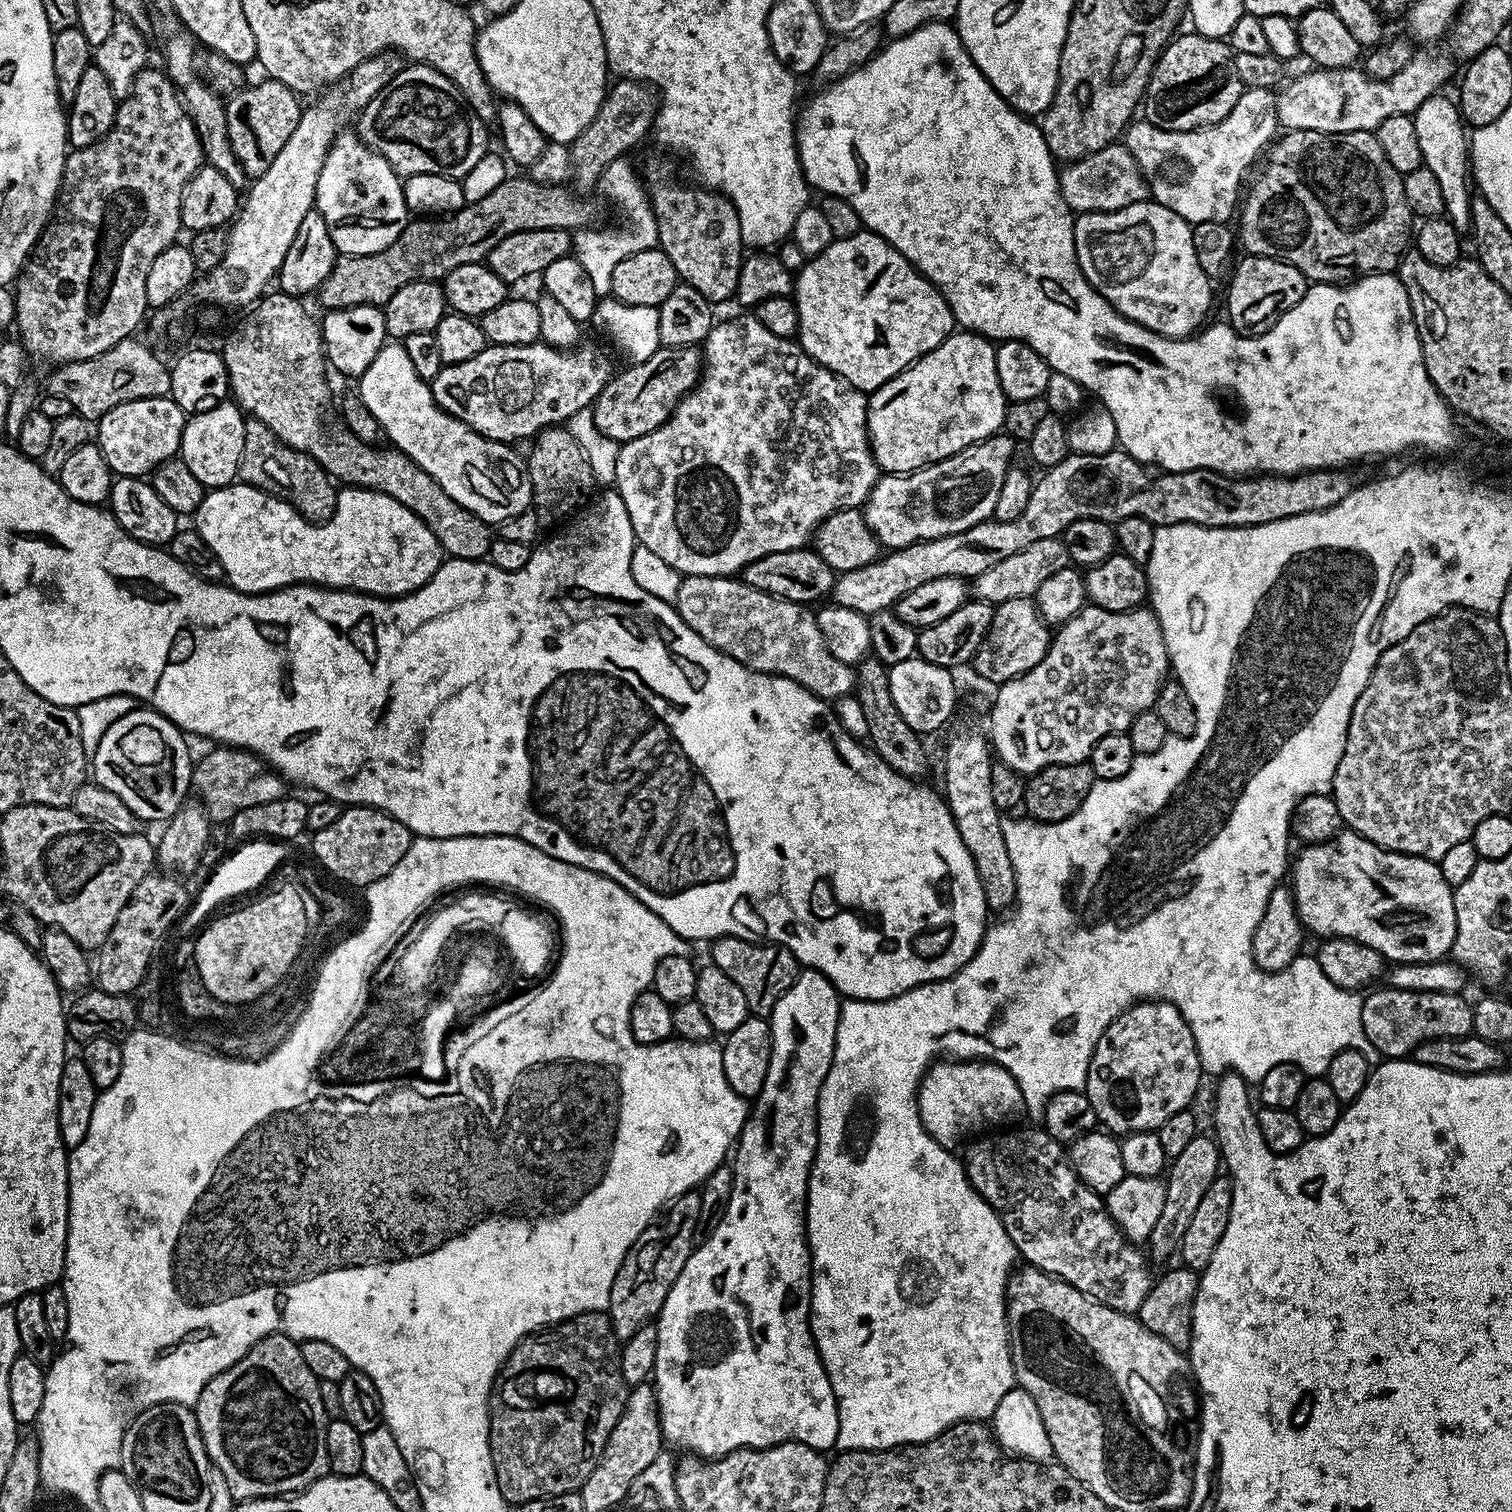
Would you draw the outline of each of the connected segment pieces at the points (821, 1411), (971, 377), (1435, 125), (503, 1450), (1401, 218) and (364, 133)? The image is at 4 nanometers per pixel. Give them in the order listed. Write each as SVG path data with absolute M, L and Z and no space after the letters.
M815 970L801 971L790 990L778 998L778 1006L774 1006L770 1023L772 1025L772 1049L770 1050L770 1066L766 1070L766 1082L760 1095L755 1097L748 1113L748 1120L740 1132L740 1138L734 1148L734 1190L730 1198L730 1206L726 1206L726 1214L722 1222L710 1234L704 1244L693 1247L686 1266L682 1266L682 1274L678 1274L678 1282L666 1294L666 1302L660 1315L656 1317L656 1333L658 1334L658 1354L654 1358L654 1370L651 1379L656 1389L656 1405L660 1411L660 1431L663 1439L678 1447L685 1453L715 1458L725 1456L739 1448L769 1448L775 1444L795 1442L811 1448L830 1450L836 1448L836 1439L840 1433L838 1422L838 1406L834 1398L834 1390L830 1386L830 1378L826 1374L824 1364L820 1361L820 1351L812 1337L810 1317L812 1315L812 1252L808 1248L806 1231L806 1201L808 1198L808 1176L812 1173L812 1165L816 1158L816 1103L820 1097L820 1088L824 1084L826 1074L834 1058L834 1046L840 1021L840 1005L842 997L834 985Z
M956 330L937 348L915 360L912 367L899 372L868 396L868 445L881 473L916 472L927 464L958 454L958 450L966 450L966 446L997 435L1003 429L1009 403L998 382L996 344L976 332Z
M1444 94L1426 98L1422 106L1412 116L1414 130L1418 133L1418 142L1422 149L1423 167L1438 178L1438 187L1442 189L1444 215L1455 228L1467 229L1472 223L1472 197L1470 188L1470 136L1466 131L1463 116L1457 101L1447 100Z
M583 1312L524 1337L508 1355L488 1397L488 1441L498 1490L509 1505L579 1492L590 1478L628 1400L630 1386L622 1378L621 1347L604 1312Z
M1291 130L1285 131L1267 149L1266 157L1268 156L1268 161L1264 164L1264 169L1260 172L1260 177L1257 178L1256 181L1252 184L1252 189L1247 189L1246 195L1242 200L1242 207L1238 212L1238 220L1240 216L1240 232L1238 228L1238 240L1242 245L1244 244L1244 252L1250 256L1265 256L1266 258L1274 258L1275 260L1281 260L1282 262L1286 262L1290 266L1294 266L1297 270L1300 271L1304 277L1307 278L1310 282L1315 282L1318 284L1330 284L1333 282L1348 282L1353 278L1359 277L1361 274L1375 274L1378 272L1390 272L1395 273L1397 269L1400 267L1400 262L1404 258L1404 253L1409 251L1410 241L1414 236L1414 214L1410 210L1410 202L1406 202L1406 190L1404 189L1404 177L1398 171L1394 170L1394 166L1390 166L1389 160L1386 159L1386 154L1382 151L1382 146L1378 146L1378 138L1376 137L1375 132L1343 132L1342 134L1326 134L1325 132L1319 132L1318 130L1298 130L1297 132L1293 132Z
M409 63L400 73L376 94L372 101L358 113L354 131L368 147L373 148L393 168L397 176L436 174L462 181L466 174L477 165L478 160L489 151L488 132L485 121L476 117L475 112L464 103L458 86L428 64Z

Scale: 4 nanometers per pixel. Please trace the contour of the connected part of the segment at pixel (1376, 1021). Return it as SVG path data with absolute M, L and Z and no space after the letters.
M1383 986L1377 992L1367 993L1362 1002L1362 1030L1366 1034L1366 1038L1370 1042L1370 1046L1374 1046L1374 1050L1384 1058L1408 1058L1412 1052L1424 1040L1445 1040L1446 1038L1458 1038L1459 1036L1473 1035L1472 1031L1472 1004L1464 1001L1465 998L1458 992L1415 992L1414 990L1398 990L1391 986Z

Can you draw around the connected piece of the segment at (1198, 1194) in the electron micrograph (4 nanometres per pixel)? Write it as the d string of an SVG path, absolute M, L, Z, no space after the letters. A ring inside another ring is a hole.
M1198 1134L1178 1154L1178 1158L1170 1161L1166 1168L1166 1202L1162 1206L1162 1215L1154 1225L1154 1230L1148 1235L1146 1252L1153 1261L1168 1260L1177 1255L1178 1245L1183 1234L1189 1229L1190 1220L1197 1213L1202 1198L1205 1197L1211 1183L1218 1177L1222 1168L1220 1145L1211 1135Z

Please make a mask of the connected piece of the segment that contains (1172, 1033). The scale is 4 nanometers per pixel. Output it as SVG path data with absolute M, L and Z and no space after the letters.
M1142 1000L1110 1022L1102 1038L1098 1038L1083 1091L1088 1093L1097 1121L1109 1133L1155 1132L1162 1122L1166 1122L1166 1118L1170 1118L1170 1114L1185 1111L1191 1105L1188 1103L1200 1088L1200 1076L1202 1069L1198 1046L1186 1018L1182 1018L1173 1004L1167 1004L1164 1000Z

